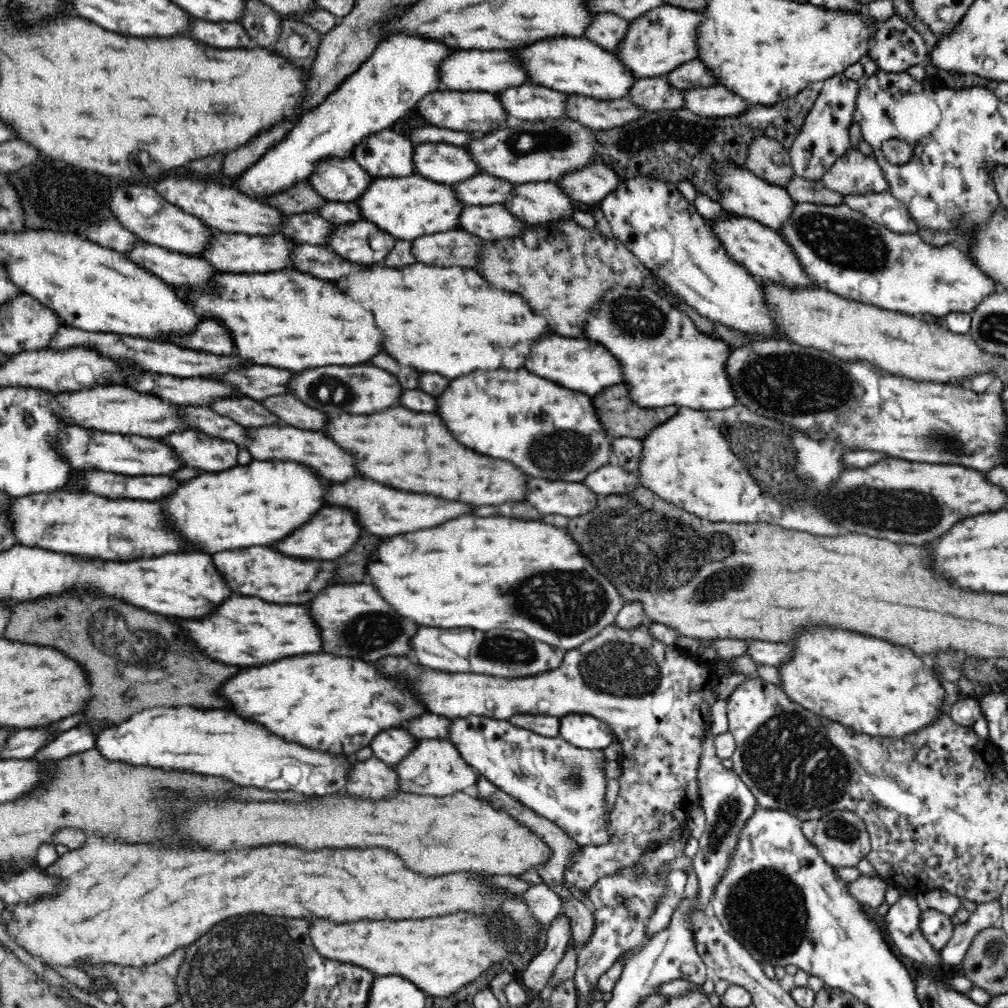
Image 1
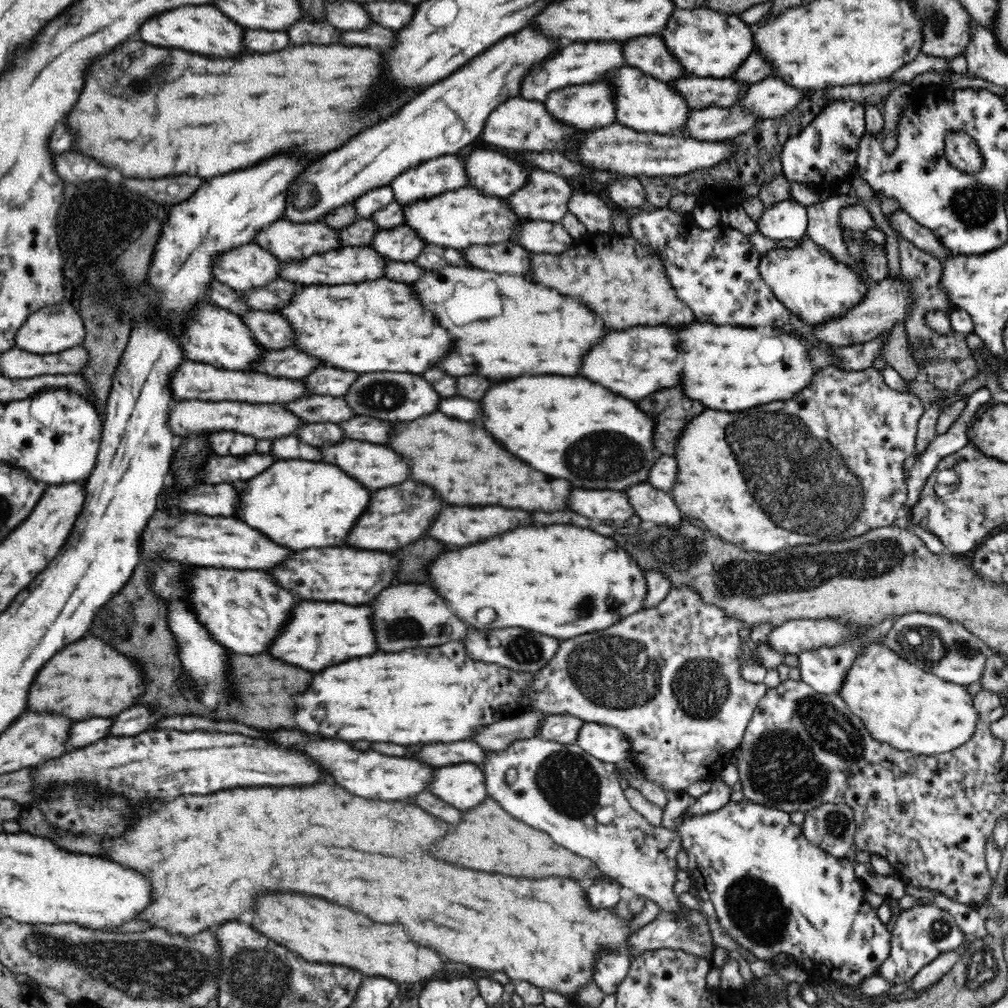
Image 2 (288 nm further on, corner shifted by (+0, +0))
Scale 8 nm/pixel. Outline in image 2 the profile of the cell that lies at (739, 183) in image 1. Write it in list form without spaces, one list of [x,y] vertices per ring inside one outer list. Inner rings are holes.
[[[784,200],[772,208],[764,208],[764,216],[758,230],[778,242],[778,240],[804,240],[808,236],[808,208],[796,204],[794,200]]]

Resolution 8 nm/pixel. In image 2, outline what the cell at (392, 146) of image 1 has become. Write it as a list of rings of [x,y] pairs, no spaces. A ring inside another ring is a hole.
[[[456,154],[456,156],[440,156],[434,160],[428,160],[424,164],[420,164],[418,168],[410,168],[408,172],[400,174],[398,178],[392,180],[392,190],[394,190],[394,198],[396,202],[404,204],[414,204],[418,200],[430,200],[438,194],[446,194],[446,192],[454,192],[460,188],[472,188],[470,184],[470,174],[468,174],[468,162],[466,162],[466,154]]]

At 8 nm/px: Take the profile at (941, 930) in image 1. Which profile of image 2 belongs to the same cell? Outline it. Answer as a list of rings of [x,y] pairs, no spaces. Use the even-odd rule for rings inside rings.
[[[930,904],[902,910],[890,932],[890,954],[884,964],[878,966],[874,976],[884,978],[890,984],[908,984],[926,964],[936,960],[940,954],[954,952],[962,944],[966,946],[968,942],[970,938],[962,932],[962,928],[956,924],[954,916],[948,910]]]

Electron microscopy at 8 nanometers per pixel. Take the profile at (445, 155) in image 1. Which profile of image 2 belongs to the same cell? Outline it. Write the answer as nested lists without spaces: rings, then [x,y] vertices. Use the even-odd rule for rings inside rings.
[[[466,150],[470,184],[486,196],[510,198],[528,184],[530,170],[490,150]]]

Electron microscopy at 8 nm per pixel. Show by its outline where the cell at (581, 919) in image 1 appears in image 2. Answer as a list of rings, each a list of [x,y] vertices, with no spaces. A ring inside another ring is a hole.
[[[600,952],[594,968],[594,982],[600,986],[604,996],[616,996],[618,984],[624,982],[630,970],[630,958],[626,954]],[[602,956],[602,958],[600,958]]]

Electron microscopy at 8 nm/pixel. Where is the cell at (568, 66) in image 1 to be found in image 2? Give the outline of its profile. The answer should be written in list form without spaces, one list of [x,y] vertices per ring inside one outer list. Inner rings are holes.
[[[622,68],[620,72],[602,78],[600,82],[612,84],[616,92],[616,120],[618,124],[632,128],[636,132],[652,132],[658,136],[680,136],[686,130],[690,112],[694,112],[682,92],[674,90],[670,82],[658,80],[654,76],[642,74],[636,68]]]

